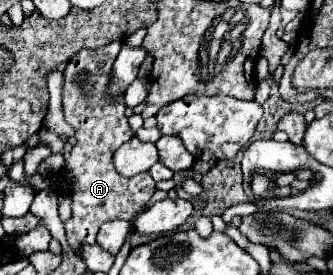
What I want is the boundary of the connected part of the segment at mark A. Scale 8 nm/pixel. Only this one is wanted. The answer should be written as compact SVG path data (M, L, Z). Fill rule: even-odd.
M116 40L108 46L96 48L96 50L80 50L76 56L72 56L72 60L66 64L64 68L64 82L62 82L62 110L64 110L64 118L66 122L74 128L74 136L76 136L76 144L70 150L70 156L64 162L64 170L54 174L54 184L58 184L58 188L62 192L70 194L72 200L72 218L64 224L66 226L66 238L68 244L78 252L80 244L94 244L96 242L96 234L100 230L102 224L110 222L110 220L134 220L144 206L148 204L148 200L152 198L152 192L156 190L156 182L148 172L136 174L136 176L120 176L116 174L116 170L112 170L110 166L110 158L112 152L116 148L120 148L124 142L128 142L132 138L128 120L126 120L126 104L124 104L124 96L112 96L110 92L110 84L112 84L112 64L114 58L120 52L122 42Z

